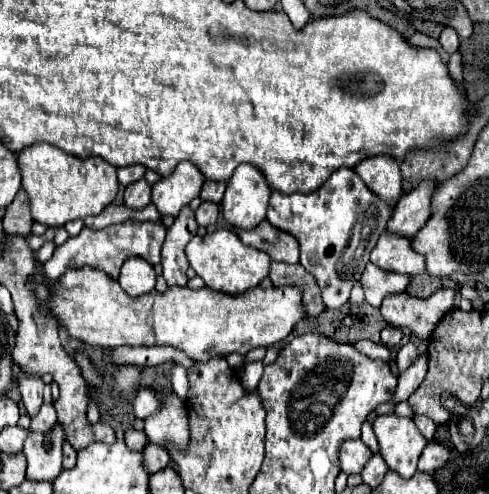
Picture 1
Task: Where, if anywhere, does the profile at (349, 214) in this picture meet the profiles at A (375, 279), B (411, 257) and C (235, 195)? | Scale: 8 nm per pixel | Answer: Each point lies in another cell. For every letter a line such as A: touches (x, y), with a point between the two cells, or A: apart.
A: touches (363, 271)
B: touches (374, 247)
C: touches (268, 204)

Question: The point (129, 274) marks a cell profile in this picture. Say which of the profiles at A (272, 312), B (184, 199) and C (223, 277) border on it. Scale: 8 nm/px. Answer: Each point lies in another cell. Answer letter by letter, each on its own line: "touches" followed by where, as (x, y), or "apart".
A: touches (131, 295)
B: apart
C: apart

